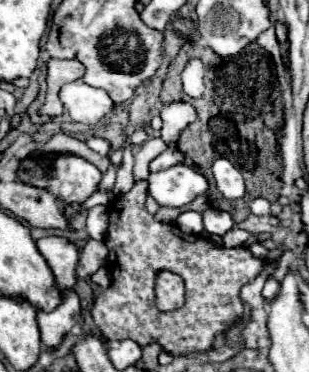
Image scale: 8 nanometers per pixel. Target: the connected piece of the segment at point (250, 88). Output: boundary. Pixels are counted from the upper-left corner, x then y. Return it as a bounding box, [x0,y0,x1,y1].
[178,42,284,222]

